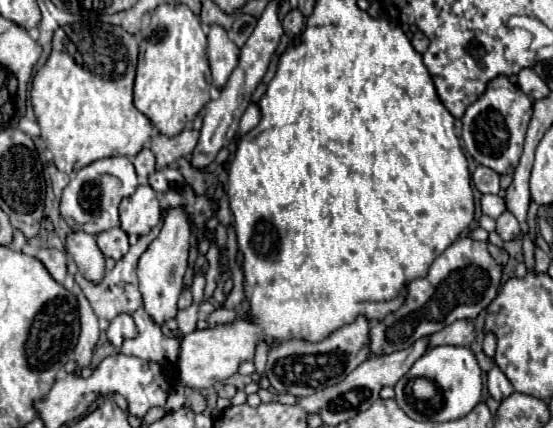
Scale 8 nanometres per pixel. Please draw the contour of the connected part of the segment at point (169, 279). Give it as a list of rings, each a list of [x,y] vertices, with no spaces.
[[[173,208],[167,212],[159,236],[149,244],[149,248],[139,258],[137,276],[139,276],[139,292],[143,296],[143,308],[159,326],[177,316],[177,300],[183,290],[183,276],[187,272],[189,238],[191,228],[187,216],[183,214],[181,208]]]

